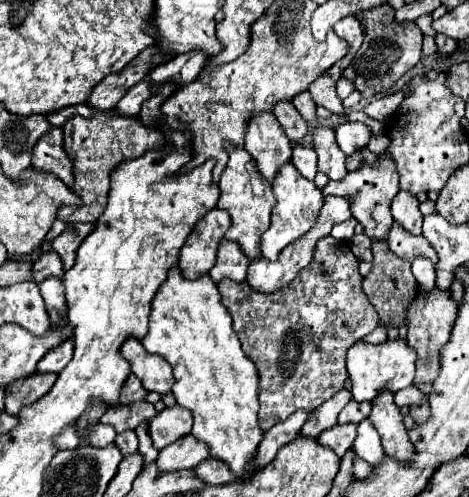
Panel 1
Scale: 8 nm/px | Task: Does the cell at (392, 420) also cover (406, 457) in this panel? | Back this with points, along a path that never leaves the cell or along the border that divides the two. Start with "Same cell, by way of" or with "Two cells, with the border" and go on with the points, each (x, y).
Same cell, by way of (401, 439)

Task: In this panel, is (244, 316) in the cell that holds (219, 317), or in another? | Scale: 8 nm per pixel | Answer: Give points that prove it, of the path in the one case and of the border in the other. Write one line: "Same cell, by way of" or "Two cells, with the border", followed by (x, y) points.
Two cells, with the border (217, 284), (222, 305), (226, 306), (226, 309), (228, 309), (232, 316), (233, 328), (238, 334), (242, 351), (254, 362), (258, 370), (259, 395)

